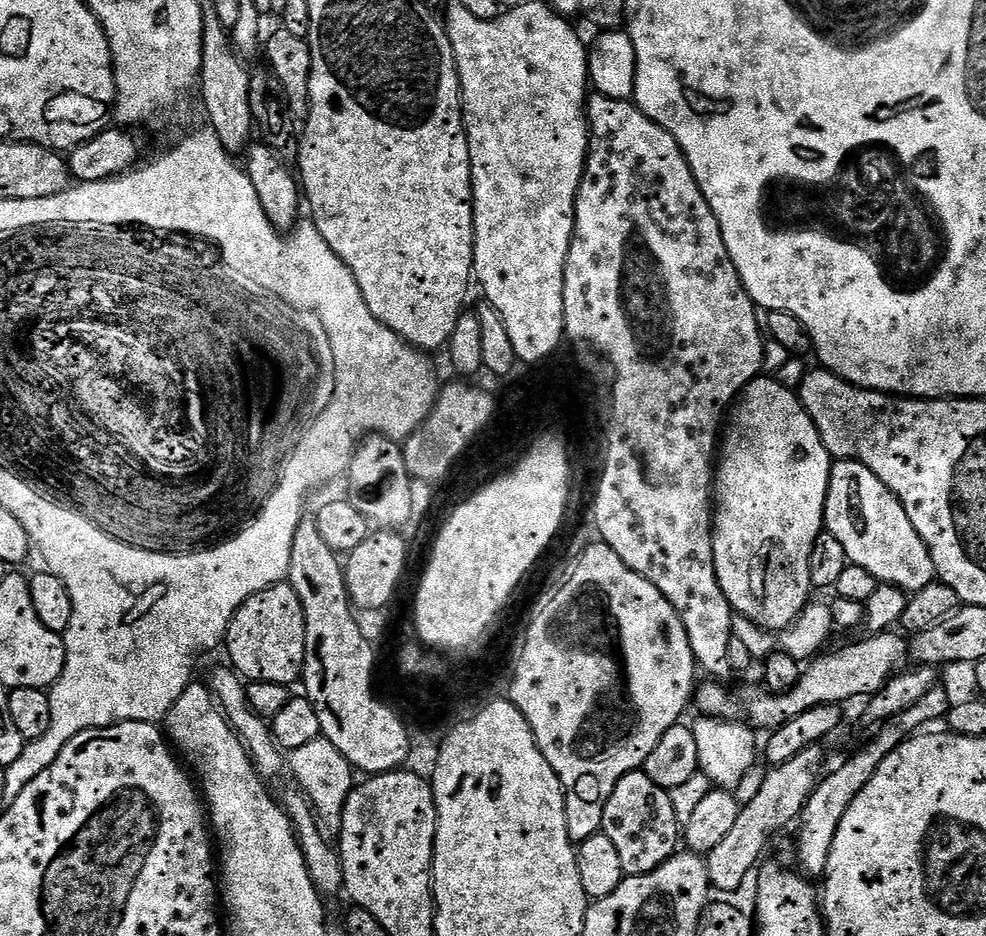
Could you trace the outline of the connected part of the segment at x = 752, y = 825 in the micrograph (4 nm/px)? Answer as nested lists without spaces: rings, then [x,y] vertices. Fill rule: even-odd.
[[[812,744],[806,750],[802,750],[802,754],[794,754],[790,762],[782,762],[767,769],[765,782],[759,787],[754,800],[741,807],[738,822],[734,822],[734,830],[730,830],[726,839],[719,846],[714,846],[714,850],[706,857],[708,882],[715,891],[716,888],[720,892],[738,891],[743,886],[744,879],[748,875],[751,877],[754,869],[761,863],[760,855],[767,850],[768,839],[775,832],[782,831],[791,820],[793,823],[804,811],[804,803],[816,789],[825,771],[822,749],[820,744]]]

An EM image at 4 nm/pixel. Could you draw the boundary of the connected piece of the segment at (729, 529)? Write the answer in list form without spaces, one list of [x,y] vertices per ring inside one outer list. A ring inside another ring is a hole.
[[[761,374],[751,380],[740,395],[736,397],[726,416],[722,428],[722,439],[718,444],[718,463],[714,468],[714,527],[712,529],[712,545],[714,546],[714,566],[718,574],[720,589],[732,603],[733,613],[746,617],[759,628],[769,634],[779,634],[792,627],[792,623],[803,614],[810,603],[808,595],[814,592],[810,578],[810,554],[814,542],[824,528],[824,503],[828,493],[828,483],[832,473],[834,458],[826,450],[810,414],[800,404],[800,397],[793,389],[780,383],[779,379],[768,374]]]

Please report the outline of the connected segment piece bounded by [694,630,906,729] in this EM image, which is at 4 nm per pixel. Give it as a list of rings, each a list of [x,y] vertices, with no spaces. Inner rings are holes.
[[[896,630],[868,634],[865,637],[865,640],[856,640],[837,652],[825,651],[817,655],[801,671],[800,680],[788,692],[746,690],[740,696],[736,696],[718,685],[721,683],[708,680],[706,684],[701,683],[694,694],[695,707],[700,708],[701,715],[713,719],[737,719],[744,713],[744,718],[751,727],[773,729],[785,724],[790,718],[809,712],[812,708],[820,708],[823,704],[844,706],[847,705],[847,700],[852,700],[855,696],[872,696],[878,690],[882,690],[884,683],[892,679],[901,667],[900,659],[906,656],[906,640],[903,640],[905,637]]]

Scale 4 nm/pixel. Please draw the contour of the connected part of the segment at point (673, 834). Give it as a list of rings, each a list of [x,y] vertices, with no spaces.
[[[637,770],[624,775],[616,784],[603,810],[602,832],[617,847],[624,874],[641,876],[652,873],[675,855],[682,828],[676,818],[669,791],[655,786],[643,770]]]

